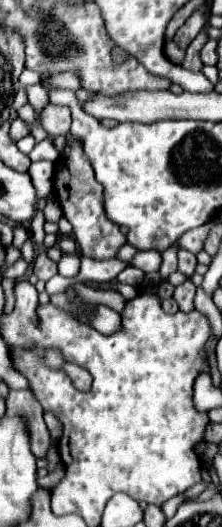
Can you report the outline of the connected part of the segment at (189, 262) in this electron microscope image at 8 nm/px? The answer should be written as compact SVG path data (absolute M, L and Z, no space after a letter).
M178 250L178 270L190 278L194 274L194 268L196 268L196 256L188 250Z

